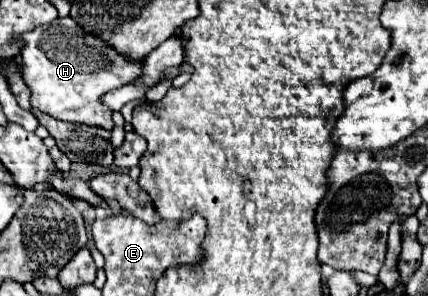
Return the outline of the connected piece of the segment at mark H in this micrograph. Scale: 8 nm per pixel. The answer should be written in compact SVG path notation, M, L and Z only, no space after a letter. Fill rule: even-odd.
M58 17L24 35L22 79L32 93L32 107L60 121L100 125L112 129L112 111L100 105L100 97L140 75L140 63L128 63L104 41L84 33L70 17Z

